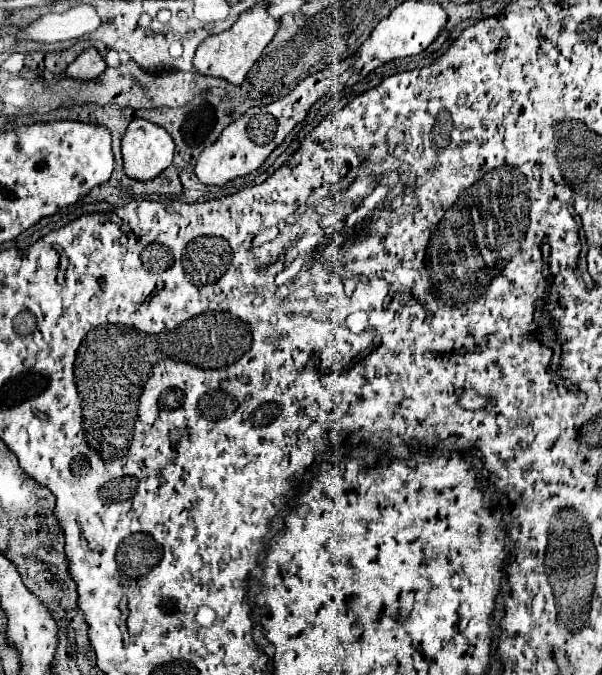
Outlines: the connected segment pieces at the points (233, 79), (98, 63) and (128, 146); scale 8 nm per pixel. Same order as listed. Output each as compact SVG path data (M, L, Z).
M259 1L253 9L245 11L243 15L237 17L237 21L223 33L207 37L195 57L193 57L193 65L197 69L197 73L201 75L211 75L211 77L219 77L225 79L233 85L243 83L245 75L249 73L249 69L253 67L253 63L259 59L261 51L269 45L269 41L275 37L279 27L279 19L273 19L267 11L267 1Z
M85 49L65 71L65 75L73 77L73 79L95 79L97 75L101 75L101 71L105 67L105 59L97 49Z
M133 119L121 139L125 175L137 181L155 179L173 161L171 135L151 121Z

